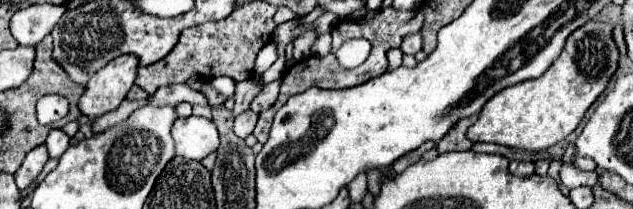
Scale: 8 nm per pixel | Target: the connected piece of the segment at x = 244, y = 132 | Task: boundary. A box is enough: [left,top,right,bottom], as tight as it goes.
[235,111,257,139]

